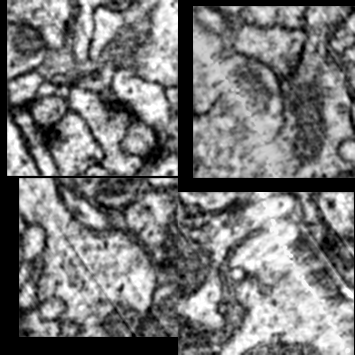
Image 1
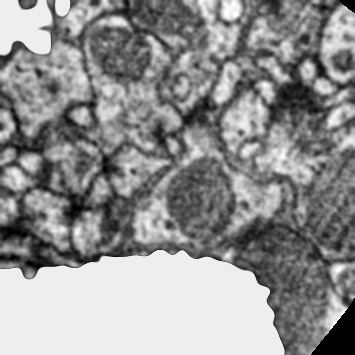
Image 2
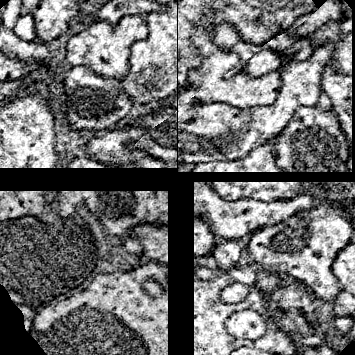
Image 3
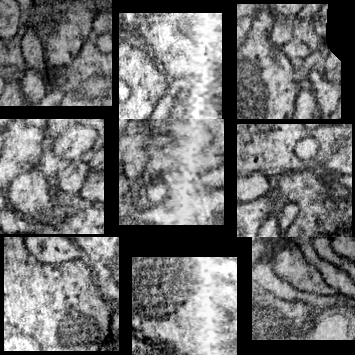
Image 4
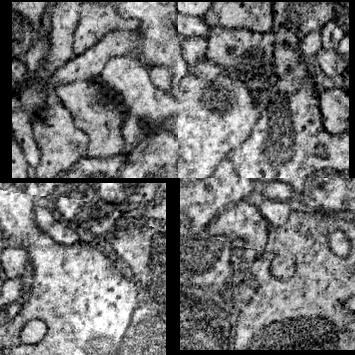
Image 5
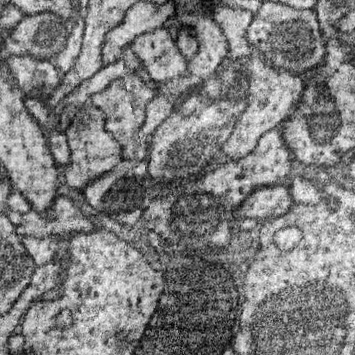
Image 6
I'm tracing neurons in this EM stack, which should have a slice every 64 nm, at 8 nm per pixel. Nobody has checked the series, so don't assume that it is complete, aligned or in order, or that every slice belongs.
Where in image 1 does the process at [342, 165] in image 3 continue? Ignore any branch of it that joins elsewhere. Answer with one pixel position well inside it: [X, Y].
[277, 46]

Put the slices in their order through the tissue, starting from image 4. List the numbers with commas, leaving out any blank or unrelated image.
4, 2, 1, 5, 6, 3

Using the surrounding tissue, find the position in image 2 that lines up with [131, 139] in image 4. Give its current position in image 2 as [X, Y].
[115, 127]

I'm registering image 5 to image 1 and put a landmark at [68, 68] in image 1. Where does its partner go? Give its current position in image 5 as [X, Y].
[53, 56]

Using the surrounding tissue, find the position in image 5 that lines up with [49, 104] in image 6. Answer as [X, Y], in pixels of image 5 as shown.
[16, 100]

